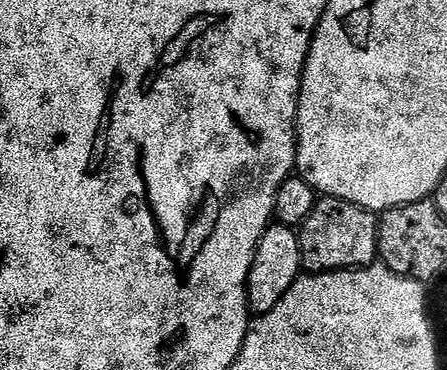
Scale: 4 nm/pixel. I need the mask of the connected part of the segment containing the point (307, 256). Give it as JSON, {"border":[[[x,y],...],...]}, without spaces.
{"border":[[[331,195],[319,198],[312,213],[297,228],[302,269],[306,273],[344,271],[371,266],[378,259],[378,220],[373,211],[365,211],[352,201]]]}

